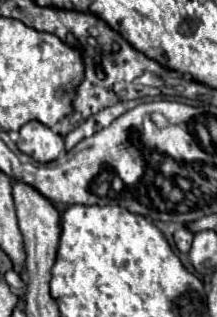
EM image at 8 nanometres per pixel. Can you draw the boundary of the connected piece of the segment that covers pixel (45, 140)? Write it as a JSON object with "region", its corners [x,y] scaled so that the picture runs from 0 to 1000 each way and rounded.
{"region":[[[129,385],[83,416],[83,467],[157,498],[166,511],[230,511],[258,505],[267,486],[295,473],[295,442],[276,423],[249,423],[194,385]]]}

